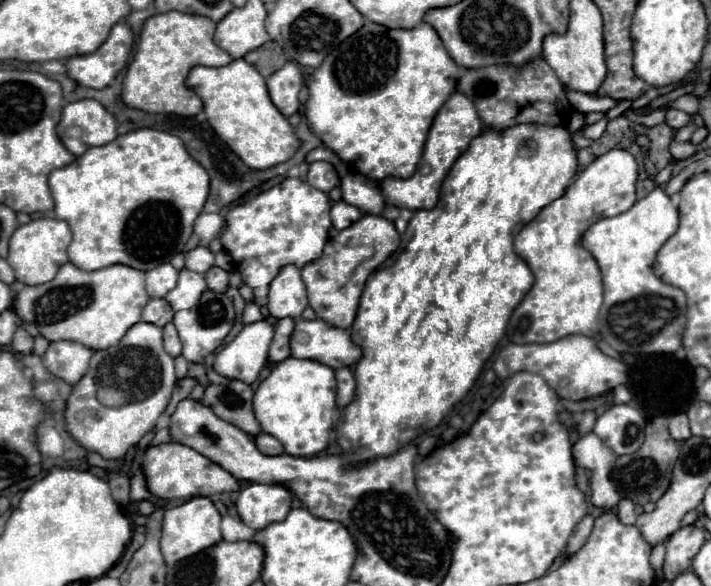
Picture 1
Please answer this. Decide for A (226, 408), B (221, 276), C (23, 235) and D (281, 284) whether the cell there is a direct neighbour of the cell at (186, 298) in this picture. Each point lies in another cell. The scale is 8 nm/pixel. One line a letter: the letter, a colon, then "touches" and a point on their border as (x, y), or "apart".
A: apart
B: touches (206, 281)
C: apart
D: apart

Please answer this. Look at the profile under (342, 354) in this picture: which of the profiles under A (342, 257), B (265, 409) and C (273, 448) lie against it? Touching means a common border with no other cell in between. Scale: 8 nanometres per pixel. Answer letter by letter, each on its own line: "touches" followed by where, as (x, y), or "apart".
A: touches (331, 324)
B: touches (315, 361)
C: apart

